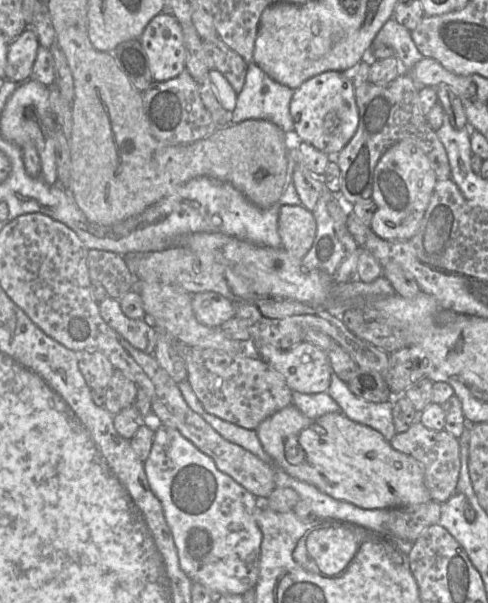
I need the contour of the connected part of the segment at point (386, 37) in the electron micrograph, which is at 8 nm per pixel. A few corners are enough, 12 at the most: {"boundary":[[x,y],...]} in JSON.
{"boundary":[[393,17],[373,46],[389,45],[401,69],[409,73],[423,55],[411,31]]}

